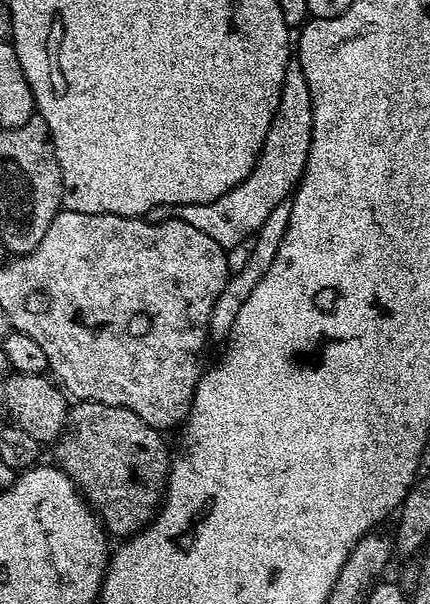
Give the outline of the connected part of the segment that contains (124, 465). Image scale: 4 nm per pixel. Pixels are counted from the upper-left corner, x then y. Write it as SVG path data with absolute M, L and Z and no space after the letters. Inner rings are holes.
M79 401L70 408L66 428L53 444L54 462L75 482L87 506L99 516L108 536L136 535L155 518L167 490L167 470L171 468L169 443L163 439L166 438L154 427L145 425L137 413L124 407Z

